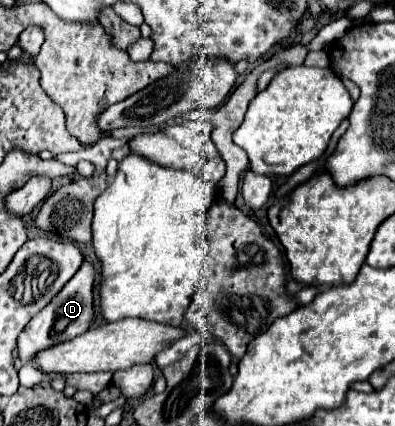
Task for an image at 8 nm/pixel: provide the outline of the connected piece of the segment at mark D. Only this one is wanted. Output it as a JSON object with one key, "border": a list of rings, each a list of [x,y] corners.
{"border":[[[84,260],[80,270],[66,282],[66,286],[52,298],[52,302],[44,310],[40,310],[30,320],[30,324],[20,332],[18,348],[20,348],[22,362],[30,362],[36,352],[40,352],[48,346],[66,342],[68,338],[80,336],[90,328],[90,324],[94,320],[94,292],[92,292],[94,280],[96,280],[96,268],[88,260]]]}

